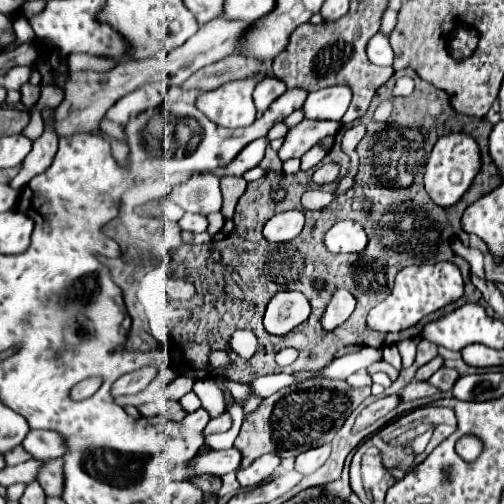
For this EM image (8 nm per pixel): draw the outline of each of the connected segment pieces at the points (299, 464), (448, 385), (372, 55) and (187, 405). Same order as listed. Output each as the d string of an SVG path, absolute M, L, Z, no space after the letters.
M321 446L321 448L311 448L303 454L299 454L295 458L295 470L301 472L301 474L311 474L315 472L319 466L325 464L325 460L329 458L329 452L331 452L331 446Z
M441 368L427 382L431 382L431 386L435 386L441 392L449 392L453 388L453 384L455 384L457 378L459 378L459 372L451 370L451 368Z
M375 34L367 44L367 56L377 66L393 66L393 50L389 46L389 40L381 34Z
M187 392L179 402L181 402L181 406L183 406L187 412L195 412L195 410L201 406L201 400L199 400L199 396L197 396L195 392Z

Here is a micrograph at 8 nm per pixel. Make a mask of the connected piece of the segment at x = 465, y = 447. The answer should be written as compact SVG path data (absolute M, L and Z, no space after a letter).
M465 435L457 441L455 449L463 460L475 462L483 450L483 443L473 435Z

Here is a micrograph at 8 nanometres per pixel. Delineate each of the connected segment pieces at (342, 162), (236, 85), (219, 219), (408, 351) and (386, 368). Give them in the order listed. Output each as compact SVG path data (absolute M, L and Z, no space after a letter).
M347 124L347 126L341 126L339 130L337 130L337 134L335 134L335 146L331 148L331 152L319 162L319 166L323 166L323 164L327 164L327 162L335 162L335 164L339 164L339 168L341 168L341 176L347 172L347 168L349 168L349 156L341 150L341 136L345 134L345 130L347 128L351 128L351 124Z
M265 70L243 80L227 82L217 90L201 92L195 100L195 108L219 126L247 126L255 120L257 112L253 104L253 90L263 78L267 78Z
M213 212L213 214L209 214L207 216L208 226L207 232L213 236L213 234L217 234L221 228L223 228L223 224L225 224L225 218L223 218L223 214L221 212Z
M401 340L401 342L397 342L397 348L403 356L403 368L409 368L415 360L415 342L413 340Z
M379 360L379 361L373 363L371 365L371 367L368 367L367 371L370 375L373 374L373 371L384 371L386 374L391 376L391 380L393 382L399 376L399 371L397 371L395 368L393 368L393 366L391 366L391 364L389 364L383 360Z

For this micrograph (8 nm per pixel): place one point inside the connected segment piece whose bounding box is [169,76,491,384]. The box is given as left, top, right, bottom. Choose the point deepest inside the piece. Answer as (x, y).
(405, 223)

